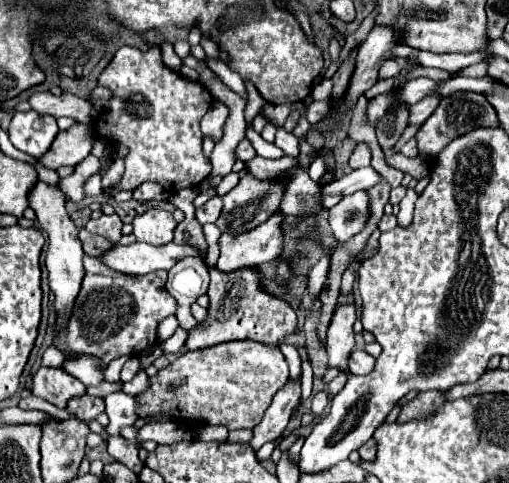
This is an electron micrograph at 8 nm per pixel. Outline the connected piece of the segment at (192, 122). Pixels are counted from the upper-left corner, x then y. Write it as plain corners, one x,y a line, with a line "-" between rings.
121,47
115,53
113,61
107,65
107,69
101,73
99,85
109,87
113,91
113,97
109,99
109,109
101,113
95,121
95,129
101,139
129,147
129,155
125,157
125,175
117,187
113,187
111,191
103,191
107,197
113,197
117,191
133,191
143,181
155,181
165,191
175,193
185,187
197,187
209,177
211,161
203,155
203,133
199,129
199,121
211,105
211,93
199,81
187,81
181,73
167,69
161,61
159,47
153,47
149,51

